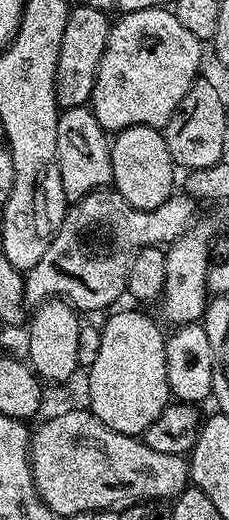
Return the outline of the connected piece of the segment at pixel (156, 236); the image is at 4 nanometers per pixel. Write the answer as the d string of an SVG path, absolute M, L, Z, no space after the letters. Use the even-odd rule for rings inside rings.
M101 189L99 191L92 191L86 197L75 200L69 206L68 210L64 213L64 220L58 224L56 234L52 236L50 245L46 249L46 253L42 253L42 261L38 261L38 265L34 265L28 270L24 276L24 292L28 298L29 304L39 305L44 303L47 299L64 299L67 303L71 303L76 308L77 312L85 313L84 311L100 311L103 307L111 308L116 298L121 294L125 294L128 285L128 264L132 261L132 256L136 254L137 250L141 247L154 247L157 245L171 245L178 236L184 234L189 227L192 226L194 220L197 218L196 215L197 204L193 202L187 195L183 193L174 193L166 201L162 201L162 205L158 205L158 209L134 209L130 205L130 201L126 201L122 197L122 193L118 193L114 189Z

